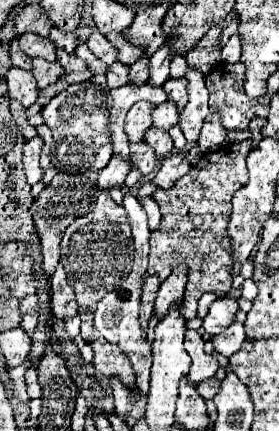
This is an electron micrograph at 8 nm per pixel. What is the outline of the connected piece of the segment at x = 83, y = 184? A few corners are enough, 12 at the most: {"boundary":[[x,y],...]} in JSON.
{"boundary":[[59,172],[35,198],[43,276],[59,264],[65,228],[93,210],[97,172]]}

